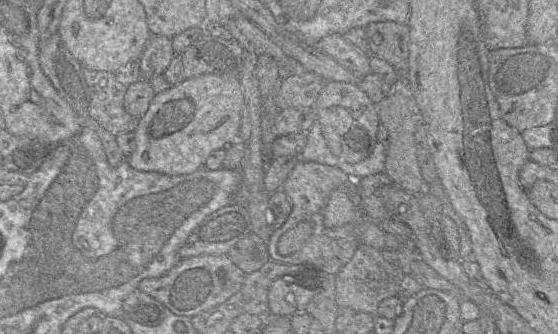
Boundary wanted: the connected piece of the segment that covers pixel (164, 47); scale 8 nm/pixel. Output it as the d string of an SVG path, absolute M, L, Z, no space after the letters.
M151 35L140 58L141 80L163 75L174 55L170 38Z

